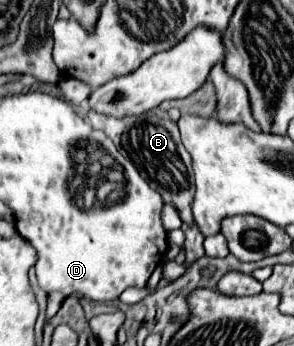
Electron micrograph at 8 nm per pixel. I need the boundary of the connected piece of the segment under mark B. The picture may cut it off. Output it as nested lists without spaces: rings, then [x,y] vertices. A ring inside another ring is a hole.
[[[89,112],[87,122],[93,128],[103,130],[117,144],[117,148],[127,150],[127,154],[131,156],[141,178],[163,196],[165,204],[171,204],[177,208],[183,222],[187,222],[187,224],[193,222],[191,202],[193,202],[193,194],[195,194],[195,184],[193,184],[191,156],[183,148],[181,138],[179,138],[179,128],[173,120],[159,118],[151,112],[145,112],[141,116],[127,116],[127,118],[113,118],[113,116]]]

